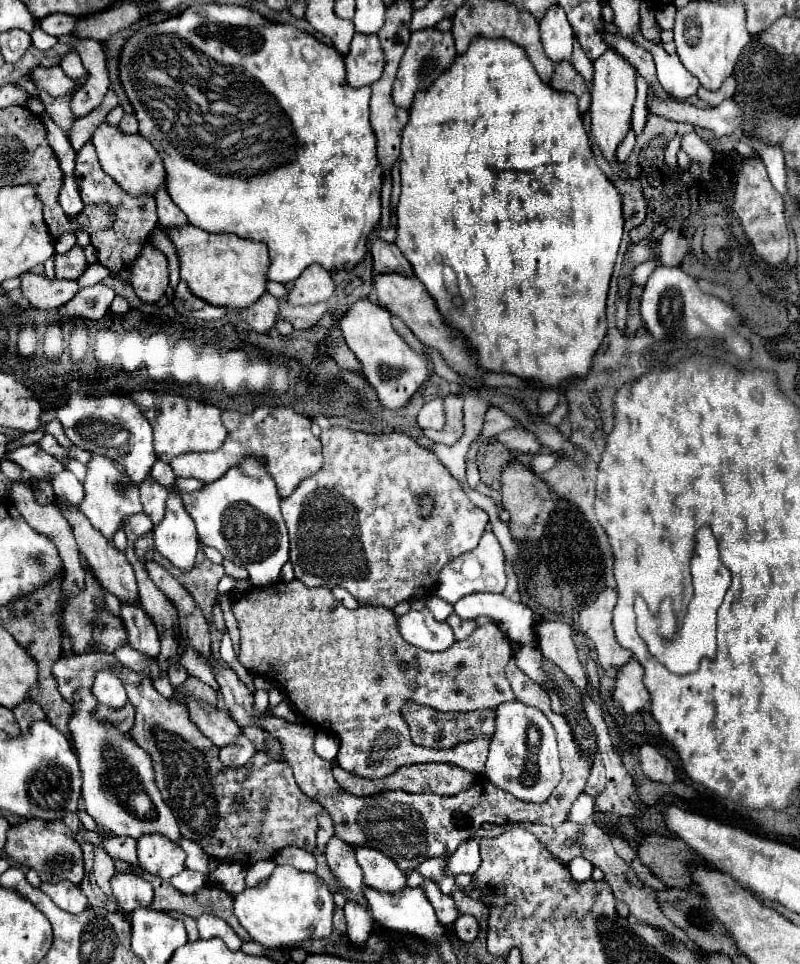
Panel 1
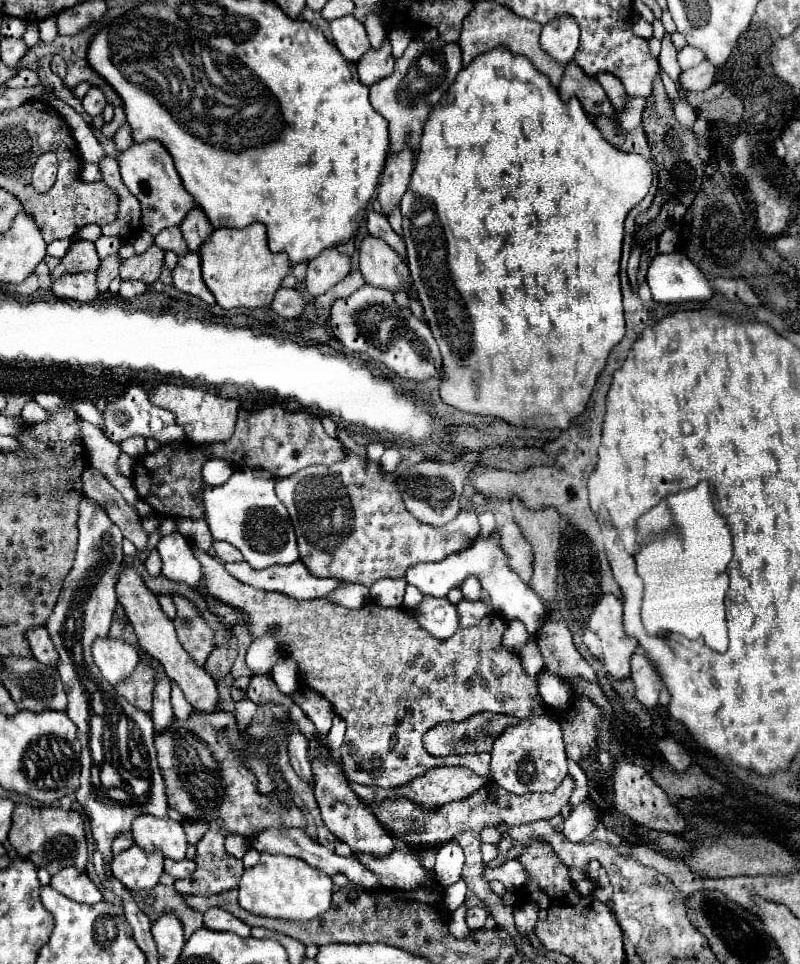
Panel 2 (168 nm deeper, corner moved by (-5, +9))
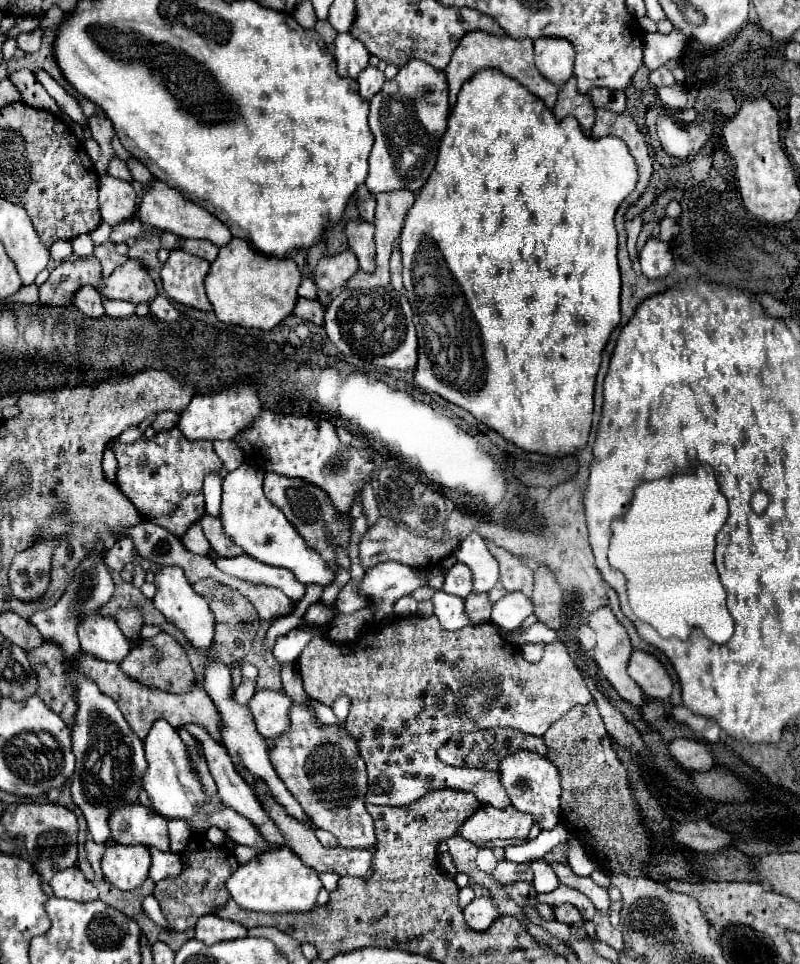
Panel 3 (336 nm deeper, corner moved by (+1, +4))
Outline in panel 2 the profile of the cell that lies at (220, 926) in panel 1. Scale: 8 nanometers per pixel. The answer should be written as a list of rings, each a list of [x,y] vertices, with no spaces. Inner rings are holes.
[[[217,906],[209,908],[203,914],[203,918],[205,918],[205,928],[209,928],[209,930],[235,932],[241,938],[247,938],[249,932],[251,932],[251,928],[245,922],[241,922],[239,918],[235,918],[233,914],[229,914],[229,912],[225,912],[223,908],[217,908]]]

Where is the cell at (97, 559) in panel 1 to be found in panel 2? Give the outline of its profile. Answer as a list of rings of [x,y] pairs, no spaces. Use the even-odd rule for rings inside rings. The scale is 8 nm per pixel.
[[[121,564],[121,572],[117,574],[117,588],[115,590],[117,590],[119,604],[125,608],[127,618],[129,618],[131,626],[135,628],[137,642],[141,644],[141,648],[145,652],[149,652],[155,660],[159,660],[163,664],[167,676],[183,690],[189,704],[193,704],[193,708],[201,710],[201,712],[219,710],[219,692],[217,692],[215,680],[201,666],[193,664],[193,658],[185,652],[185,648],[181,648],[181,644],[177,640],[177,632],[173,628],[173,622],[161,612],[157,596],[145,586],[143,578],[139,576],[139,572],[133,566]]]

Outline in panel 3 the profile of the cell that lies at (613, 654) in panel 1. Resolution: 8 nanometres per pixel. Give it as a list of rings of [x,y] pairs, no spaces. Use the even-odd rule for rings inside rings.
[[[601,607],[601,609],[597,609],[595,613],[591,613],[591,615],[589,615],[589,627],[591,627],[591,629],[595,631],[595,635],[597,635],[597,645],[595,645],[595,649],[593,649],[593,659],[595,659],[595,663],[597,663],[597,667],[599,667],[599,671],[601,671],[601,675],[615,687],[615,691],[617,691],[625,701],[629,701],[629,703],[635,705],[635,707],[641,707],[645,695],[643,695],[641,687],[627,675],[627,663],[629,663],[629,657],[631,657],[631,651],[633,651],[631,641],[629,641],[629,635],[627,635],[627,629],[615,619],[615,615],[611,613],[609,607]]]

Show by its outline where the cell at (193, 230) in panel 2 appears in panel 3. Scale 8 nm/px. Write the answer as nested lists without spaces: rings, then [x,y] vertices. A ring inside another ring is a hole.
[[[185,239],[183,249],[187,249],[187,253],[193,253],[197,257],[207,259],[209,263],[215,261],[215,255],[219,255],[219,247],[209,243],[209,241],[201,241],[201,239]]]

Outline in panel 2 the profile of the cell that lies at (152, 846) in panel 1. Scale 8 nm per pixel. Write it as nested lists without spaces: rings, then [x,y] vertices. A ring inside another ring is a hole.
[[[143,814],[135,818],[131,832],[135,844],[145,852],[161,852],[165,858],[173,860],[185,858],[187,836],[181,822]]]

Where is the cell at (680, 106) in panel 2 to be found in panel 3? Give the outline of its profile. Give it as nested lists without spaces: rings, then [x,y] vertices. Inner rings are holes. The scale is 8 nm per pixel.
[[[675,83],[669,87],[659,87],[657,89],[659,99],[667,105],[667,107],[675,107],[675,109],[683,109],[687,105],[687,93],[683,89],[683,85]]]

